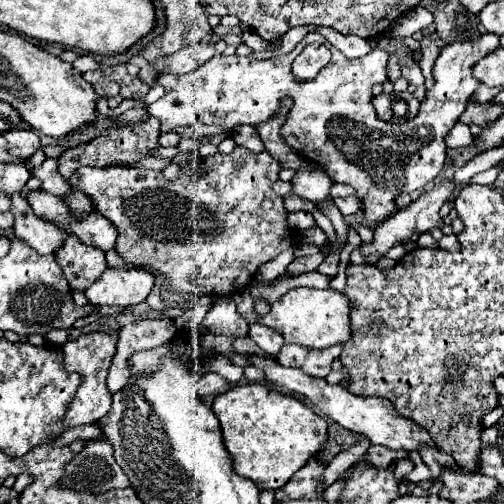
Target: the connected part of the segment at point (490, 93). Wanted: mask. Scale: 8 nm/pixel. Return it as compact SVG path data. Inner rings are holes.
M480 86L480 88L476 90L476 94L472 94L472 96L470 96L470 100L472 100L472 102L488 102L488 100L492 100L500 90L502 90L502 88L488 88L488 86Z

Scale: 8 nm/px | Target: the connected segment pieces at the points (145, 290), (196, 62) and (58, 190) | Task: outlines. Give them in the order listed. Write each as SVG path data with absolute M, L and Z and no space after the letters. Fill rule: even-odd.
M108 268L100 280L96 280L84 294L90 304L102 306L136 306L144 302L154 288L154 276L142 270L112 270Z
M198 44L182 48L180 52L174 52L172 56L164 56L158 60L158 74L186 74L202 66L214 56L214 44Z
M46 158L40 168L36 168L36 178L40 178L42 188L56 194L56 196L68 196L72 192L72 186L60 176L58 164L52 158Z

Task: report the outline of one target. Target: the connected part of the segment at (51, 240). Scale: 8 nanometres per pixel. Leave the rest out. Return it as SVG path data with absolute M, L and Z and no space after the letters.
M20 200L22 206L14 206L14 230L16 236L20 236L20 240L28 242L38 254L54 254L58 252L64 242L66 242L66 234L56 228L54 224L48 224L44 220L38 220L38 216L32 212L32 208Z

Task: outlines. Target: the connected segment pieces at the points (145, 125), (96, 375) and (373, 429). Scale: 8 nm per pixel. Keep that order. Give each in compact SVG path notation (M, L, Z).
M152 116L146 122L136 124L136 126L112 128L102 138L92 140L90 144L66 150L66 154L62 154L62 176L68 180L68 176L72 176L72 172L80 166L110 166L116 162L134 164L134 162L146 158L148 152L158 146L158 136L160 136L160 122Z
M88 332L88 334L82 334L80 338L70 340L62 346L66 368L82 374L82 384L80 384L66 416L64 416L66 426L94 424L110 410L112 396L106 388L106 376L108 376L108 368L112 364L112 358L116 354L116 342L118 342L116 336L110 336L110 334L104 334L104 332Z
M248 356L254 366L266 372L266 380L282 390L290 390L296 394L306 396L316 408L320 408L326 416L330 416L334 422L338 422L342 428L364 436L370 444L380 444L392 450L408 450L418 452L422 444L428 444L430 448L436 448L430 434L416 424L410 418L404 418L396 412L390 400L386 398L368 398L368 396L354 396L344 386L330 386L326 380L312 380L312 376L304 376L298 368L284 368L274 358L260 358L260 356Z

